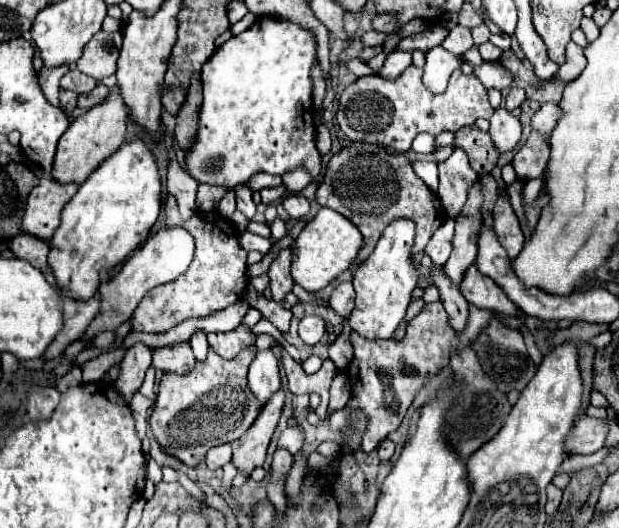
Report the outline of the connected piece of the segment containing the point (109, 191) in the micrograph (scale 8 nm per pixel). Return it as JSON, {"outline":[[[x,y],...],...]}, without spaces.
{"outline":[[[133,140],[123,144],[109,160],[105,160],[97,172],[93,172],[85,184],[79,186],[77,194],[69,204],[65,204],[61,212],[61,226],[49,240],[49,268],[53,270],[57,288],[69,288],[73,296],[81,296],[81,300],[89,300],[93,292],[99,290],[101,272],[111,270],[119,262],[123,262],[133,250],[137,250],[149,236],[151,226],[155,224],[161,212],[161,180],[157,172],[157,162],[149,148],[141,140]]]}

